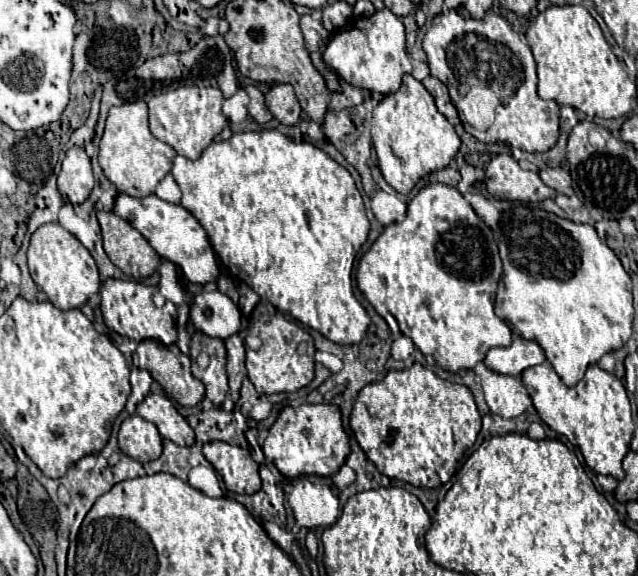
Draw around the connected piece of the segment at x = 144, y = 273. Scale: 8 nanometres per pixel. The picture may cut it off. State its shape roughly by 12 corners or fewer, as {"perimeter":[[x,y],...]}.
{"perimeter":[[97,211],[103,249],[133,279],[161,257],[131,223]]}

